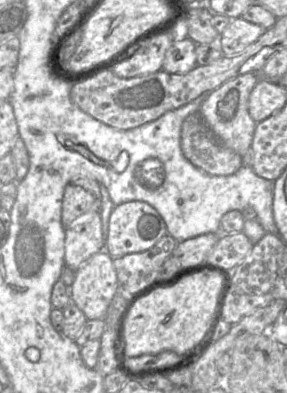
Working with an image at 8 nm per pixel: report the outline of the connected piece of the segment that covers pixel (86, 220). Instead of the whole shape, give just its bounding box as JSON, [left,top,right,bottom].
[65,212,105,271]

